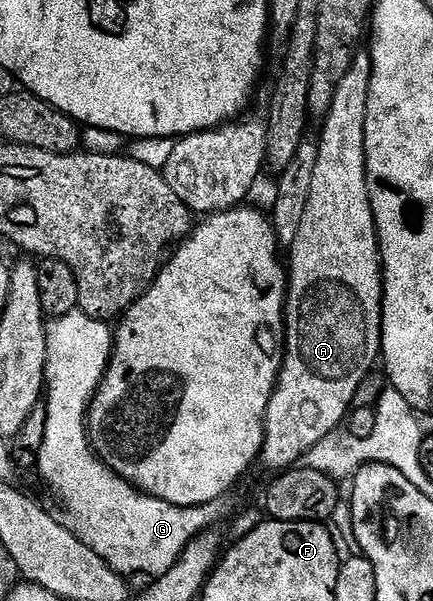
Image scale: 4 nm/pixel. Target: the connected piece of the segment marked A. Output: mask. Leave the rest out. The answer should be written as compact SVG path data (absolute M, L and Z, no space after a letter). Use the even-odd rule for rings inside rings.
M359 53L351 61L351 67L339 81L339 89L335 89L335 101L331 101L331 109L324 116L321 127L321 139L316 140L319 149L319 161L315 161L315 174L311 180L311 197L307 197L307 209L303 213L303 221L299 225L299 237L295 237L291 250L287 255L287 298L285 301L285 359L281 363L281 376L273 387L273 396L267 405L265 414L265 444L261 447L260 462L269 467L285 469L299 455L306 456L315 444L327 433L340 428L346 422L351 408L354 406L356 391L360 383L374 370L373 362L378 362L381 353L381 301L383 298L383 268L381 266L381 245L377 242L377 226L369 200L367 189L367 169L365 168L365 122L367 121L367 97L371 89L371 73L373 59L368 53Z

